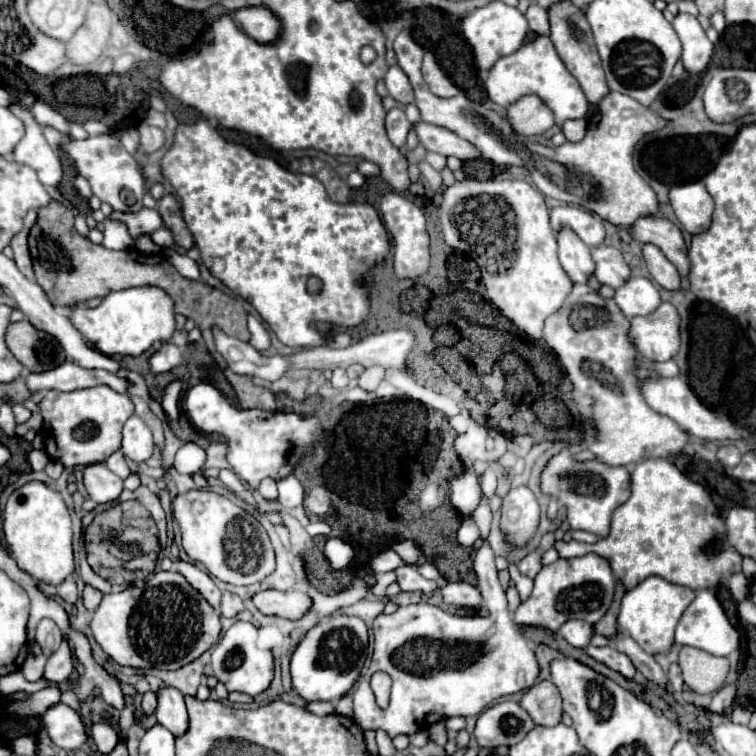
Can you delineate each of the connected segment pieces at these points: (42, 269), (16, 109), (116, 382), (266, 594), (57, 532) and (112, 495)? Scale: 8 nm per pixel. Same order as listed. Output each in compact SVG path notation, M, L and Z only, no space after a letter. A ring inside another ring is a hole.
M54 200L48 208L38 210L36 224L30 230L30 242L34 242L34 246L28 246L28 250L30 250L32 264L34 264L36 282L40 284L40 288L44 288L48 300L54 306L72 306L72 304L82 302L82 300L106 296L108 292L134 288L134 286L158 286L164 292L168 292L168 296L174 300L174 312L176 314L190 316L200 326L206 348L214 356L218 366L224 372L228 372L226 378L232 384L232 388L236 390L236 398L238 398L240 406L242 408L276 410L274 394L268 388L254 386L248 376L234 374L224 364L220 352L216 352L216 344L212 340L214 328L220 328L226 336L250 340L250 332L246 326L246 312L238 300L234 300L232 296L224 294L222 290L216 290L216 288L212 288L200 280L190 280L190 278L180 276L178 270L168 260L164 262L162 256L152 256L152 254L148 256L144 252L140 254L140 252L136 252L136 248L114 252L114 250L108 250L100 244L92 244L88 238L84 238L76 232L72 220L74 220L72 212L64 204Z
M14 104L10 106L10 110L18 120L22 120L26 130L24 138L16 144L12 152L12 160L32 168L44 186L58 186L62 178L62 162L58 152L46 142L42 126L36 122L30 108Z
M64 362L60 364L60 368L54 368L48 372L30 374L26 376L26 384L32 392L40 392L40 390L70 392L70 390L82 390L82 388L94 388L94 386L106 384L120 394L126 394L128 388L132 386L128 378L118 378L108 370L86 370L74 362Z
M262 590L252 596L254 606L262 614L282 616L290 620L298 620L310 608L310 598L304 592L278 592L278 590Z
M28 482L10 494L4 508L4 536L18 568L34 580L58 586L72 576L72 520L62 496L46 484Z
M102 462L88 464L82 470L84 486L90 498L98 504L102 502L116 502L122 492L122 478L118 478L114 472L110 472Z

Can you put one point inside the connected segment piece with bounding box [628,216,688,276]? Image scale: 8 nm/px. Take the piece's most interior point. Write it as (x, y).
(668, 237)

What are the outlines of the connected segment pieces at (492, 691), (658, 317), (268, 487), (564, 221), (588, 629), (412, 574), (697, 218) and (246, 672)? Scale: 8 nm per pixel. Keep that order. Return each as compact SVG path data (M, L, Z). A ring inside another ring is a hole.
M482 540L482 546L476 550L474 558L474 572L478 578L478 588L486 588L486 606L490 610L488 616L456 616L450 612L440 610L438 606L432 606L428 602L402 606L394 614L386 616L380 614L374 620L374 654L370 668L366 676L360 676L356 690L352 694L354 698L354 720L360 724L362 730L386 730L390 738L398 734L414 734L418 730L424 730L440 720L446 720L450 716L478 716L484 708L488 708L494 700L500 696L508 696L526 688L532 688L538 676L538 662L534 656L534 650L530 642L522 636L522 632L514 626L512 614L506 608L506 592L498 582L496 566L494 566L494 552L490 548L488 540ZM444 650L448 650L452 656L456 656L456 668L438 668L442 660L446 658ZM374 672L386 672L392 678L392 694L390 694L390 706L386 710L380 710L376 706L374 694L370 690L370 676Z
M662 302L656 312L630 320L630 334L638 352L656 362L672 360L680 350L680 314L670 302Z
M266 478L266 480L260 484L258 492L260 492L266 500L278 500L278 488L276 488L276 482L274 482L272 478Z
M556 206L550 210L552 228L558 232L560 228L568 228L580 236L580 240L590 246L598 248L604 244L604 224L598 216L582 210L580 206Z
M568 620L560 630L558 634L572 646L576 648L584 648L590 644L590 638L592 638L592 626L586 622L586 620Z
M402 566L396 570L398 574L398 584L402 590L406 592L422 592L422 594L430 594L438 588L438 584L434 580L426 580L422 578L414 566Z
M702 182L674 186L670 190L670 202L686 232L704 232L712 224L714 200Z
M236 622L212 648L212 670L228 692L258 696L274 678L274 656L270 650L256 648L256 628L250 622Z

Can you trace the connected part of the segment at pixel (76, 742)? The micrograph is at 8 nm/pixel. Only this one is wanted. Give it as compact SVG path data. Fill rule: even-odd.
M62 702L42 714L42 726L50 740L64 750L82 748L88 740L80 714Z

